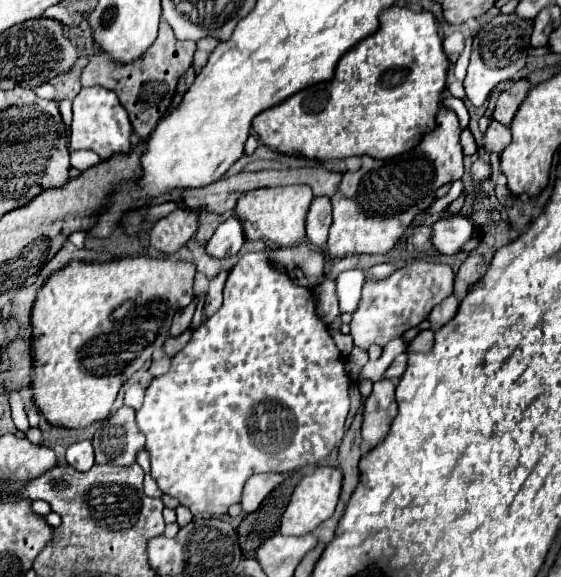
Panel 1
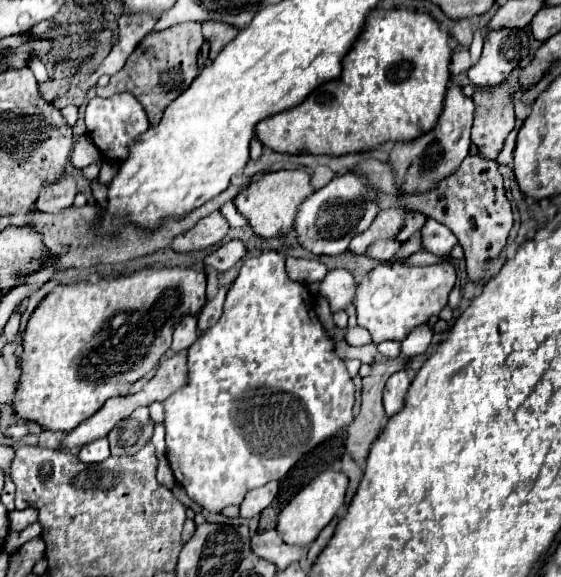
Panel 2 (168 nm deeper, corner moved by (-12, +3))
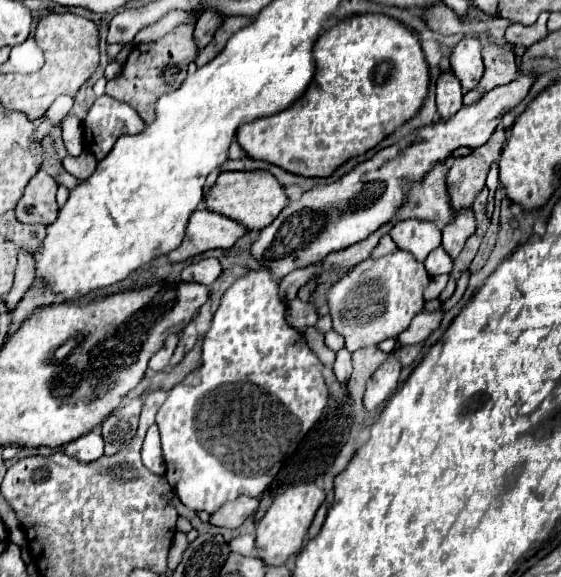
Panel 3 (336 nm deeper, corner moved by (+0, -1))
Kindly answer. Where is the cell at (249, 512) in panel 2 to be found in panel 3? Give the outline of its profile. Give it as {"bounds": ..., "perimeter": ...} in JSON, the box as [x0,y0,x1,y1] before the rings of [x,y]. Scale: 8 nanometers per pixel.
{"bounds":[210,496,258,528],"perimeter":[[[240,496],[232,502],[222,504],[214,514],[210,514],[210,524],[212,526],[222,526],[222,528],[238,528],[242,522],[258,508],[258,498],[248,498]]]}

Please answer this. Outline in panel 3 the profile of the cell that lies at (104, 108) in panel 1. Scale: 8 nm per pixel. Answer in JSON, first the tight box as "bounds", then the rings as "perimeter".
{"bounds":[84,96,144,160],"perimeter":[[[102,96],[94,102],[84,120],[84,146],[102,160],[120,136],[138,134],[144,126],[144,120],[134,108],[110,96]]]}

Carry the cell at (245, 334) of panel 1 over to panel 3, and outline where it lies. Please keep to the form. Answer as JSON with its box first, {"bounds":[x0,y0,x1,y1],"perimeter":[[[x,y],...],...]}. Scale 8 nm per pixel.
{"bounds":[156,268,328,514],"perimeter":[[[264,268],[252,270],[236,280],[224,292],[212,328],[202,344],[202,366],[168,392],[156,416],[166,460],[164,476],[180,502],[194,512],[204,510],[212,514],[214,508],[238,496],[258,498],[276,478],[286,452],[302,442],[326,408],[328,386],[322,378],[322,368],[322,362],[308,348],[304,336],[286,324],[286,302],[278,296],[278,282],[270,278],[270,272]]]}

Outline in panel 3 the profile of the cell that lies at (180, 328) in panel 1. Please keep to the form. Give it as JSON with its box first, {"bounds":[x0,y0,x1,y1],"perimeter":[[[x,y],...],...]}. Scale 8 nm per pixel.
{"bounds":[148,334,178,372],"perimeter":[[[176,334],[168,336],[168,340],[166,340],[164,348],[162,348],[162,350],[158,350],[158,352],[150,358],[148,368],[150,368],[152,372],[160,372],[160,370],[170,362],[170,358],[172,358],[172,354],[174,354],[174,350],[176,350],[176,344],[178,344],[178,336],[176,336]]]}

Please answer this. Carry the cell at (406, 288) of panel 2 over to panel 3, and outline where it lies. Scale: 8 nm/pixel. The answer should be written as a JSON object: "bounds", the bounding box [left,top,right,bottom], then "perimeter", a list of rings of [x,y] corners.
{"bounds":[326,250,430,352],"perimeter":[[[396,250],[378,260],[362,260],[326,292],[332,330],[344,338],[344,348],[348,352],[376,346],[386,338],[396,338],[424,308],[422,292],[428,280],[430,276],[424,264],[414,260],[406,250]]]}

